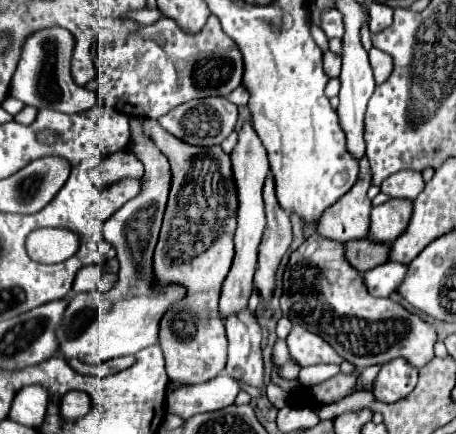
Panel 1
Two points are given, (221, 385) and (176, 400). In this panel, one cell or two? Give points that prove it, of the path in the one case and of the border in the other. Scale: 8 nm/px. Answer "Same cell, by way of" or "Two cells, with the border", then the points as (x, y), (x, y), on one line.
Same cell, by way of (198, 393)

